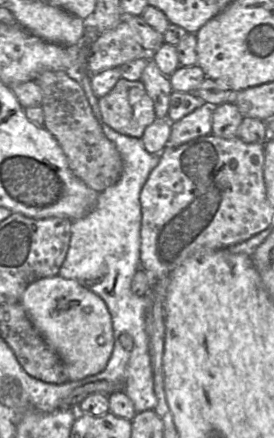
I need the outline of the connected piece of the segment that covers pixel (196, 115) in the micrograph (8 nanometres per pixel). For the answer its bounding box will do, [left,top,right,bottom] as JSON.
[166,103,213,148]

